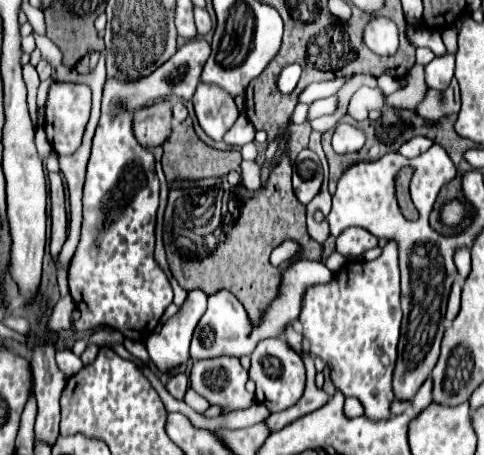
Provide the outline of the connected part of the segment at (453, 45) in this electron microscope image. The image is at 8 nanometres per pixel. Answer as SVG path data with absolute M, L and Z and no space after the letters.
M450 28L444 31L441 36L447 52L455 54L457 51L457 31L454 28Z

